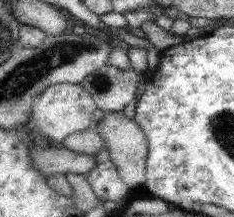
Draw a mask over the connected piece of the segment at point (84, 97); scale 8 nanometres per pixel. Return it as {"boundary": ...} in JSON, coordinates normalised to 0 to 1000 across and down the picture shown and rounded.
{"boundary":[[[252,382],[205,396],[137,479],[132,590],[205,645],[256,668],[299,618],[389,590],[389,548],[415,498],[397,447],[346,387]]]}

